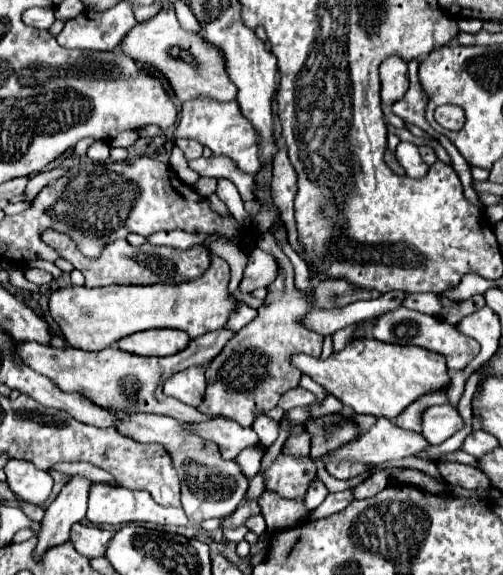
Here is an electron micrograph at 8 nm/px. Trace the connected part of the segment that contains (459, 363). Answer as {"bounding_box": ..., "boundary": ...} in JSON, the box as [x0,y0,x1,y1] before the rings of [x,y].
{"bounding_box":[373,307,479,371],"boundary":[[[405,307],[393,309],[393,313],[381,315],[373,327],[373,339],[383,341],[383,343],[397,343],[397,345],[417,345],[417,347],[441,353],[447,359],[447,367],[451,371],[465,369],[469,365],[469,361],[479,353],[479,343],[475,339],[469,339],[463,333],[459,333],[455,325],[443,321],[441,317],[425,315],[419,311],[405,309]]]}

